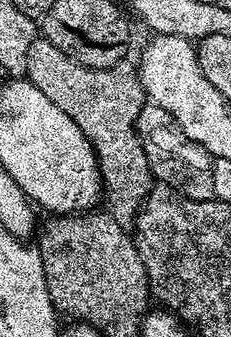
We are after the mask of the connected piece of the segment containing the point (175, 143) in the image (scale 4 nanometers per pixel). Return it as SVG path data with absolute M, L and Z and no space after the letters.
M146 101L143 109L139 109L137 118L137 136L143 145L143 153L147 153L149 167L153 170L154 180L174 187L187 199L203 201L214 198L212 189L213 159L197 143L193 143L177 128L167 109L163 105L155 105Z

